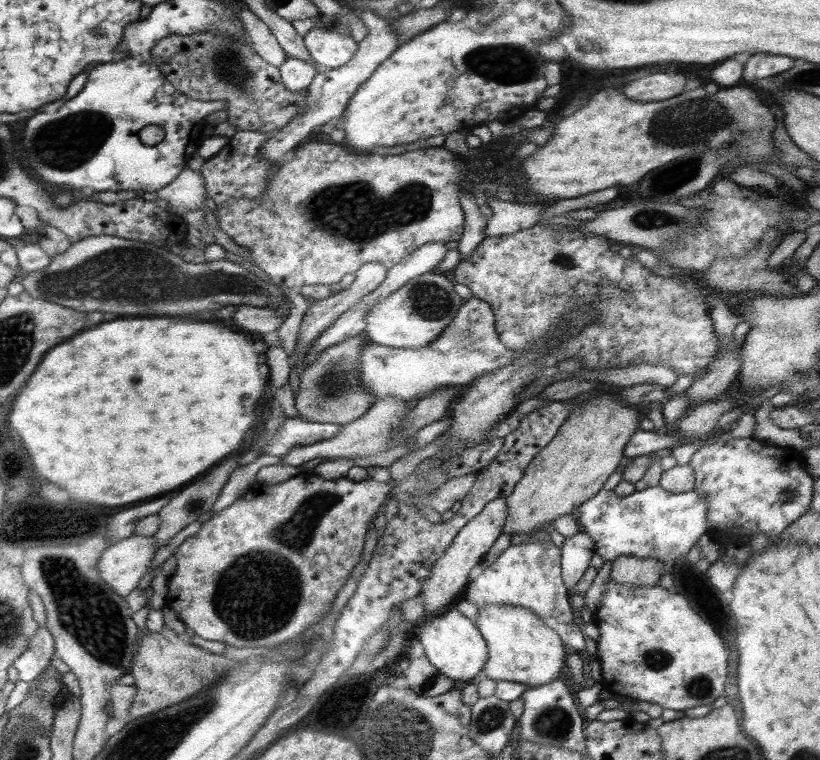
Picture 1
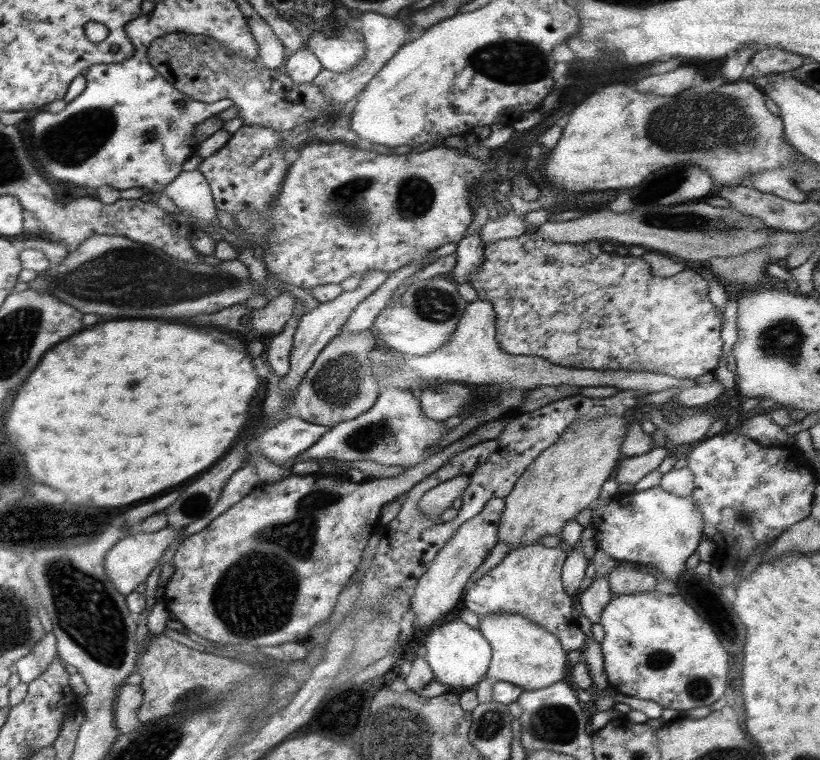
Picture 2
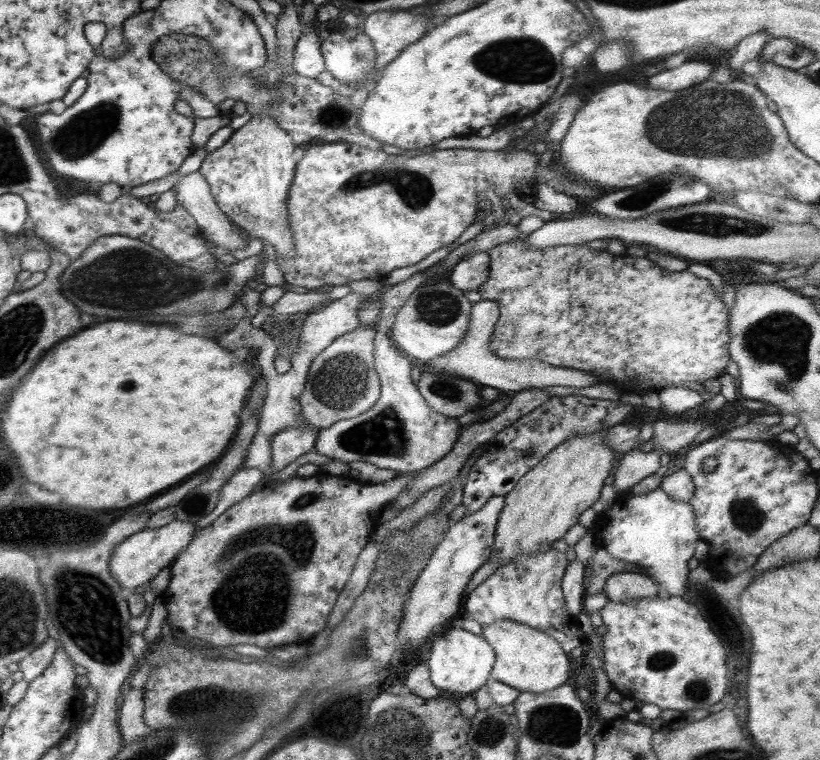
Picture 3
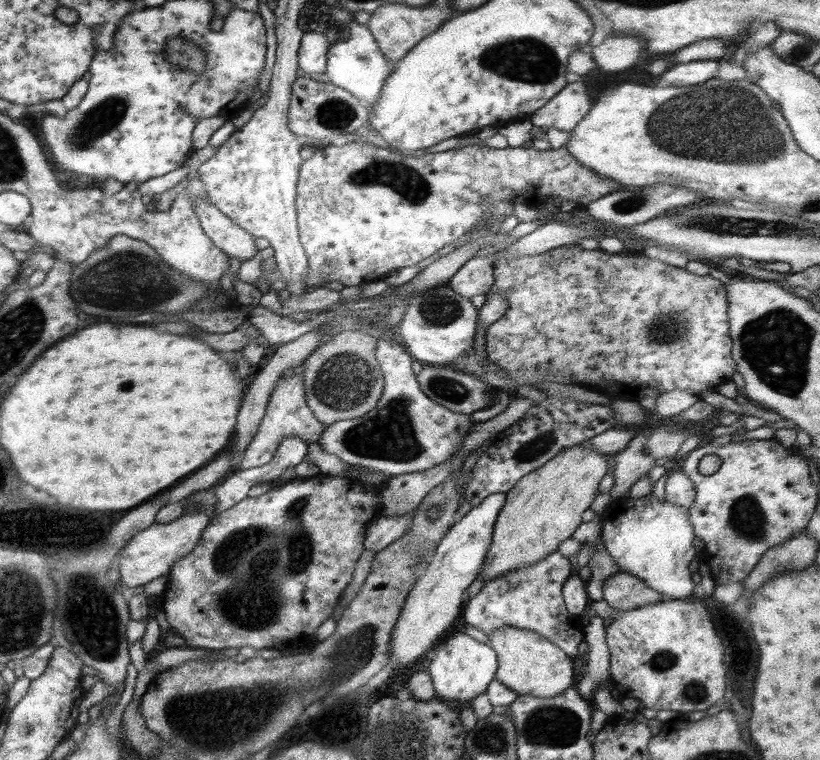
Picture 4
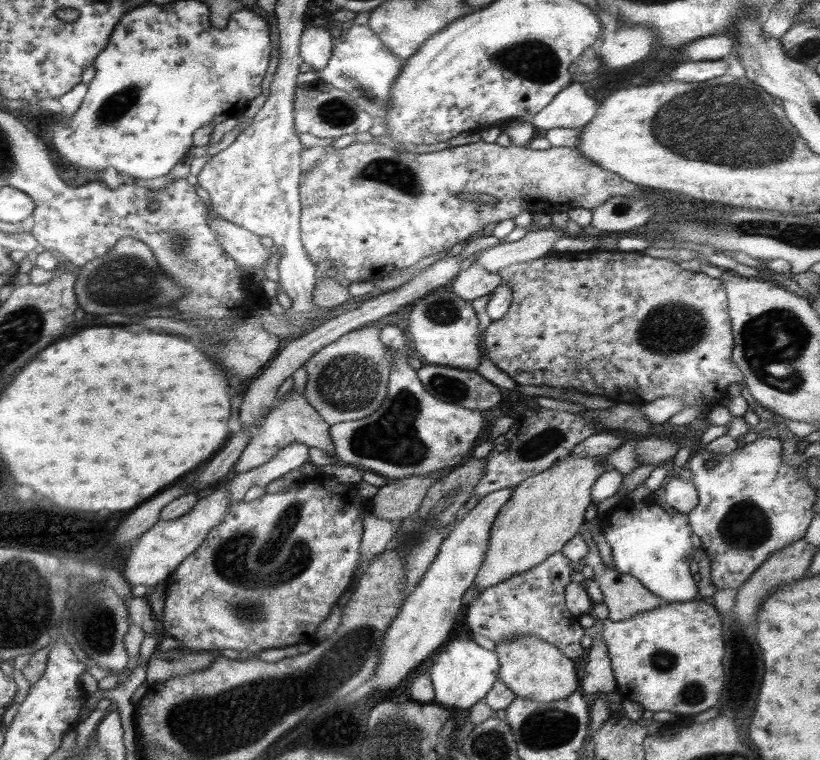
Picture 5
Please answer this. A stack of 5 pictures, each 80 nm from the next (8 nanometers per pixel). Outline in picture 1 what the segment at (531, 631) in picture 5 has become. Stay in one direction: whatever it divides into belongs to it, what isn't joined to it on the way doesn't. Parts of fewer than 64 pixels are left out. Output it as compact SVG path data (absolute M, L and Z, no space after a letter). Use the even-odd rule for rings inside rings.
M553 541L510 545L466 588L466 599L479 610L486 605L512 605L530 609L548 628L555 630L569 651L582 653L586 649L586 640L568 602L569 594L561 576L561 549Z

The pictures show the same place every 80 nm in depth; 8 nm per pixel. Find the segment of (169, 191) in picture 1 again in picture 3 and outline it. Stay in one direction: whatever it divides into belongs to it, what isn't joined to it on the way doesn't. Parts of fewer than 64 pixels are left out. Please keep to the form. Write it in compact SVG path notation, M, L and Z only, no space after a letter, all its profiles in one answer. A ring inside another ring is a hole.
M200 170L182 176L172 189L177 192L177 202L192 215L205 239L216 244L221 251L246 248L248 242L220 210Z

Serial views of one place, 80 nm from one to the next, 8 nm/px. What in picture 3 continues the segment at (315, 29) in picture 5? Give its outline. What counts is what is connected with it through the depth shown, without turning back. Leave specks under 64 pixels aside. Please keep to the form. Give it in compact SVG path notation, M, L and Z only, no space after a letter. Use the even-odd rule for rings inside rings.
M317 33L301 35L296 41L292 67L299 75L311 79L326 70Z

